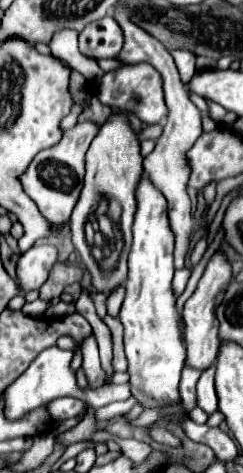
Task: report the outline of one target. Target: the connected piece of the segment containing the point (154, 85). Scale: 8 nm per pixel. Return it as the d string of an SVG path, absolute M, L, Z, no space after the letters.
M148 63L124 65L118 71L104 73L104 77L96 83L96 95L102 101L102 105L108 105L112 109L130 107L130 111L134 111L134 115L144 123L162 123L168 117L168 107L162 91L162 75L154 67L148 67Z

